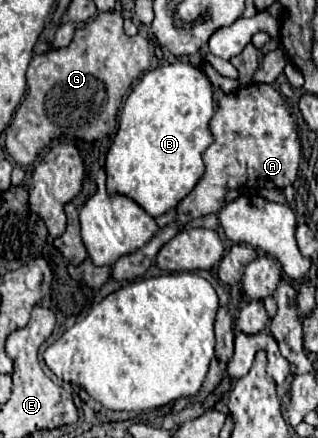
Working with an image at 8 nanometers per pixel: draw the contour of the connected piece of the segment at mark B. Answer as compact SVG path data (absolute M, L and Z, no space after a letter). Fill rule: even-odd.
M177 61L147 71L133 85L119 117L119 129L109 147L107 163L105 163L107 191L131 197L151 217L175 209L179 201L187 197L187 193L191 193L191 189L199 183L199 179L205 173L203 153L213 143L213 133L209 129L209 121L213 113L215 107L213 107L211 81L207 79L201 67L191 65L187 61Z

